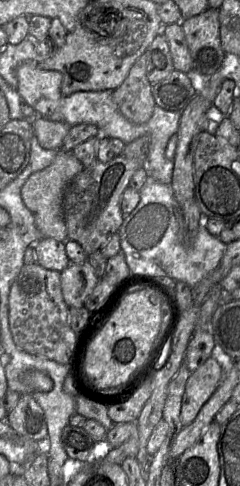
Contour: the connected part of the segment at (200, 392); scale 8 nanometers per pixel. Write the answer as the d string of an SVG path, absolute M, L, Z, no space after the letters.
M211 356L188 378L182 397L181 423L191 424L224 376L224 363Z

